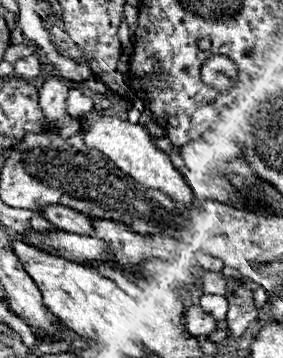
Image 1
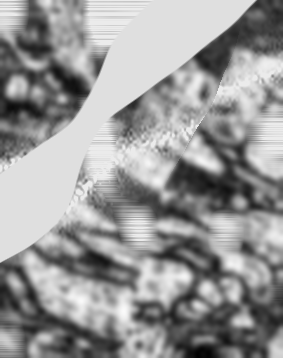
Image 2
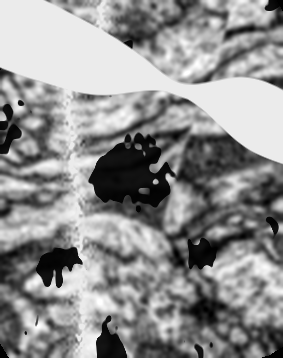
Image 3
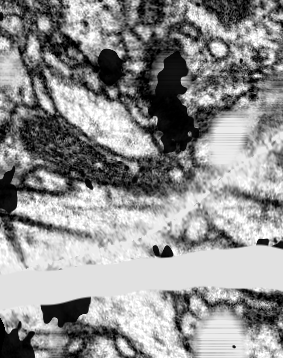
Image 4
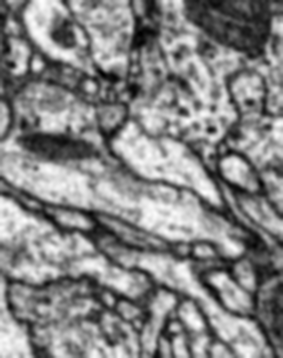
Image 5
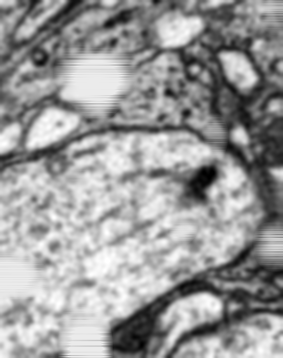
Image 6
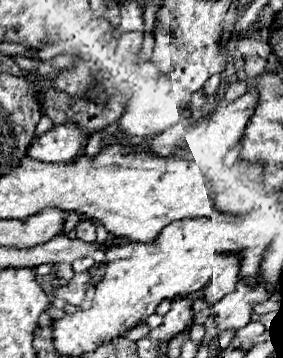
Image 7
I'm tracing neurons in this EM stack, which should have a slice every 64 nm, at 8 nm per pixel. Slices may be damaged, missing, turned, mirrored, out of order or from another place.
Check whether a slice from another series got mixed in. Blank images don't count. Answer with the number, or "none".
6

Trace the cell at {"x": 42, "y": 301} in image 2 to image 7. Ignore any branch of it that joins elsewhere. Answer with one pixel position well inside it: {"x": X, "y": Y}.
{"x": 183, "y": 262}

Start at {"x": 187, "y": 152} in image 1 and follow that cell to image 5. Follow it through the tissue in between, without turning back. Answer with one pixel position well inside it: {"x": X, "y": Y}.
{"x": 232, "y": 169}

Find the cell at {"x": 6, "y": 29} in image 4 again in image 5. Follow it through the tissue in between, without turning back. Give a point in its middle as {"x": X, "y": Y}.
{"x": 15, "y": 61}

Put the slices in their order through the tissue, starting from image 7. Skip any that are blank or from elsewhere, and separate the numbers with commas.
7, 4, 1, 2, 3, 5

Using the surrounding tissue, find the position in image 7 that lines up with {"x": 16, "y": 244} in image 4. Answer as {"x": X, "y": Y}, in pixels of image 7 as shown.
{"x": 247, "y": 264}

